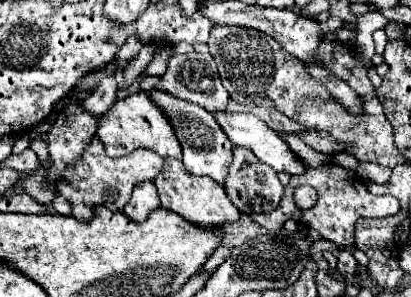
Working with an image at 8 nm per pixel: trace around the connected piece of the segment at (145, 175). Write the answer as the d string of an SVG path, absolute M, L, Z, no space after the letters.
M94 136L90 146L80 154L80 158L66 166L66 170L62 172L58 184L58 194L64 196L70 204L72 204L72 216L80 222L90 222L94 216L94 208L96 206L106 206L112 212L120 212L130 196L134 186L154 180L164 166L164 158L154 154L152 150L134 150L128 156L120 156L120 158L110 158L104 152L102 142Z

